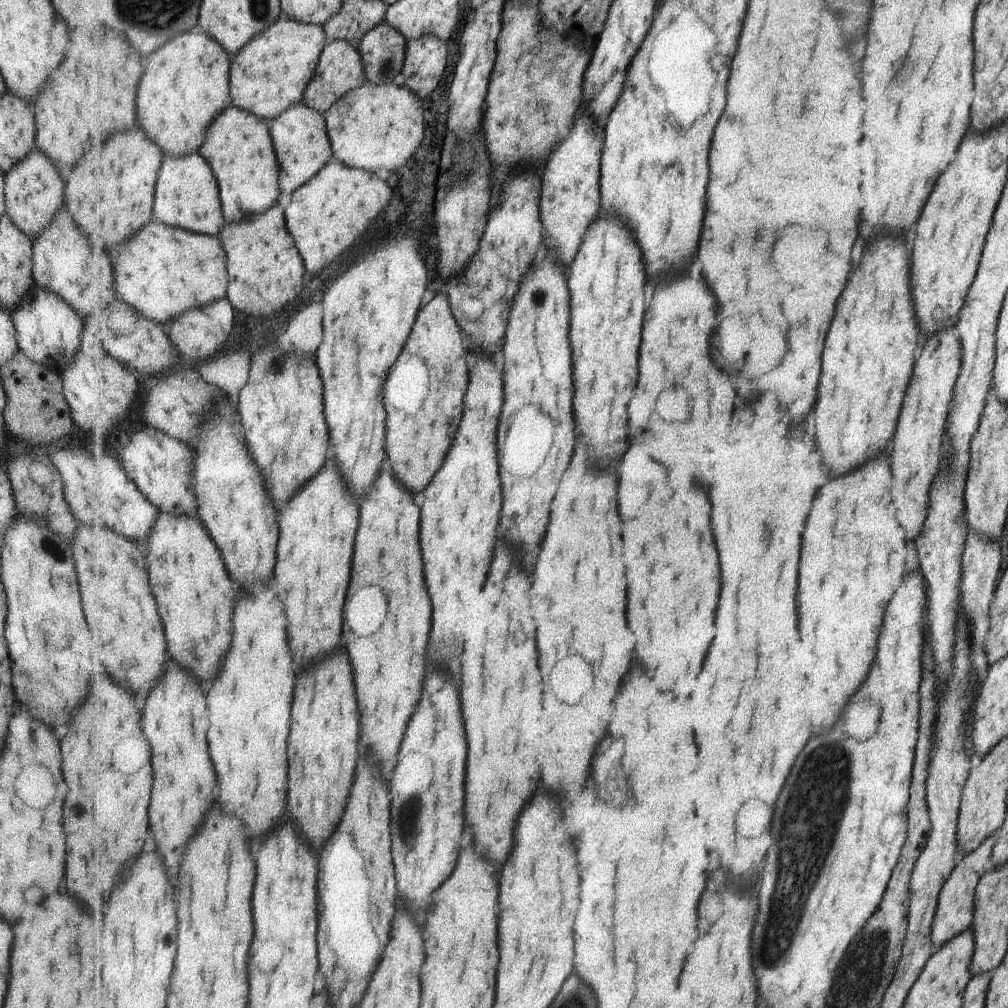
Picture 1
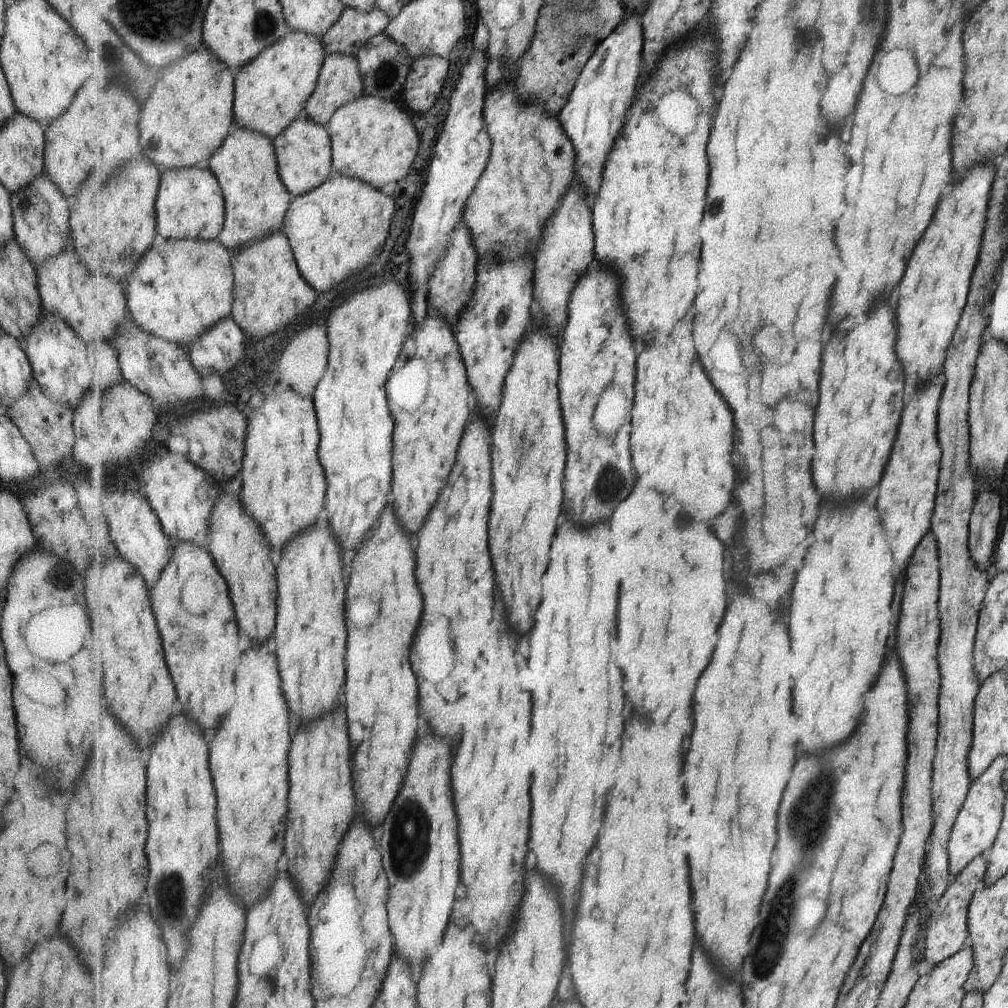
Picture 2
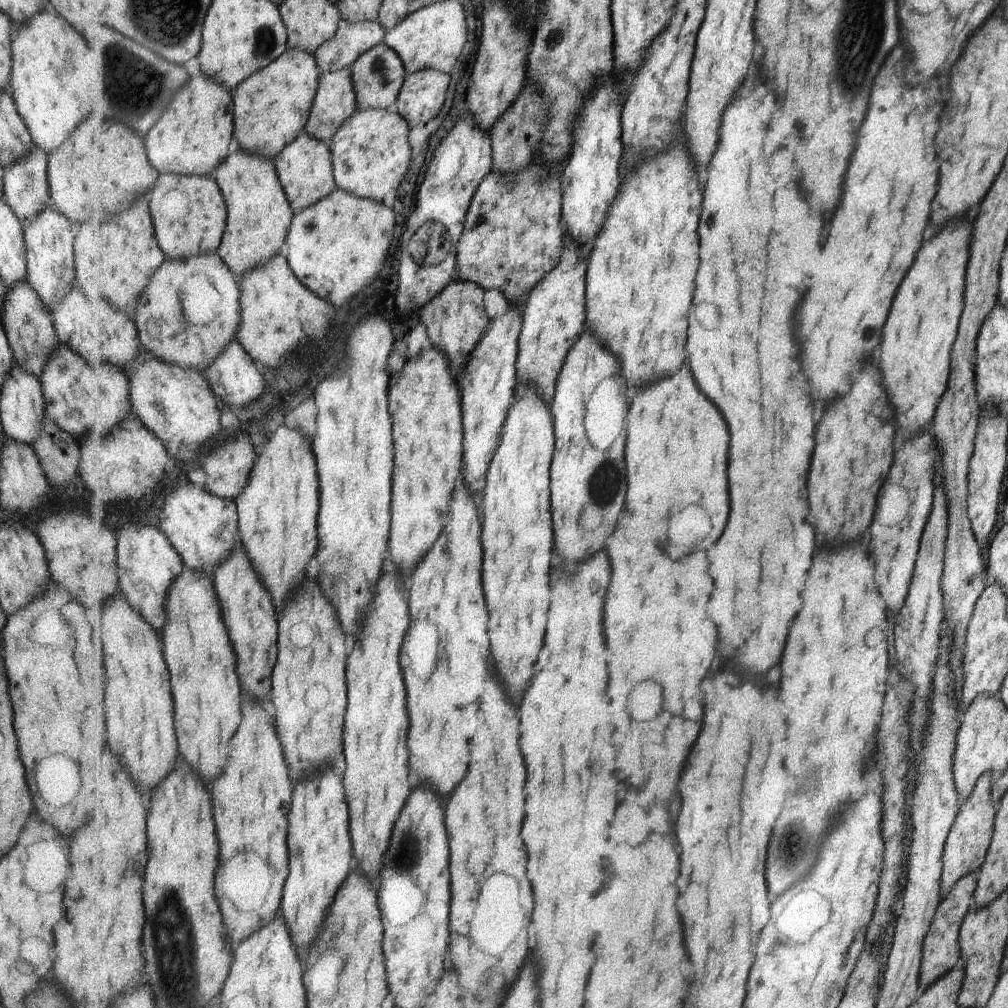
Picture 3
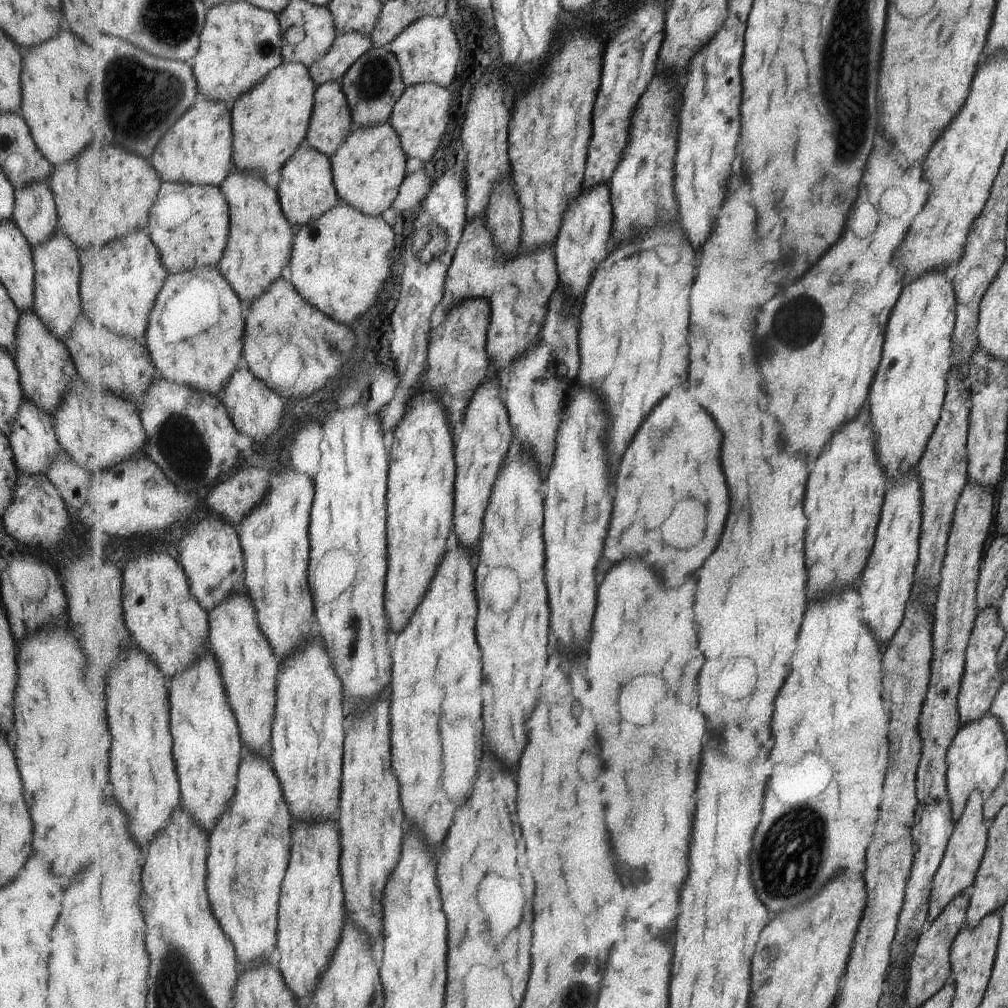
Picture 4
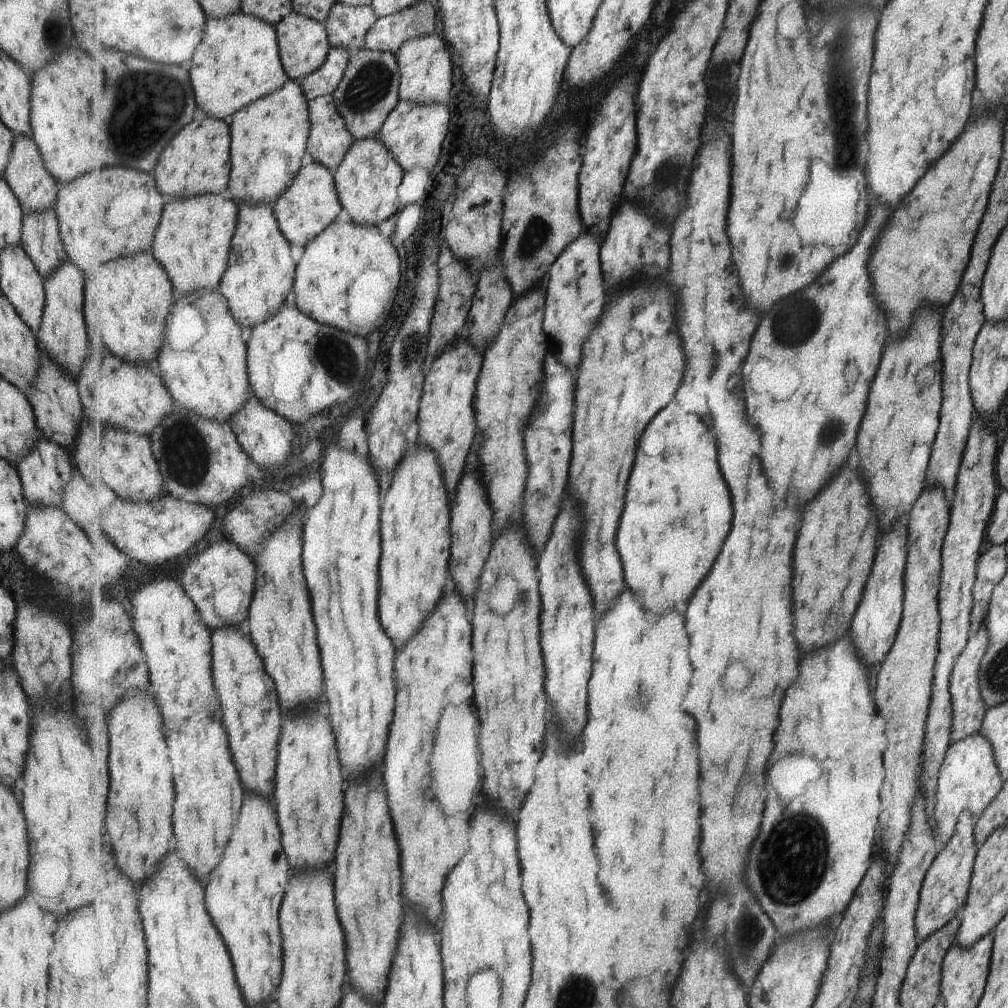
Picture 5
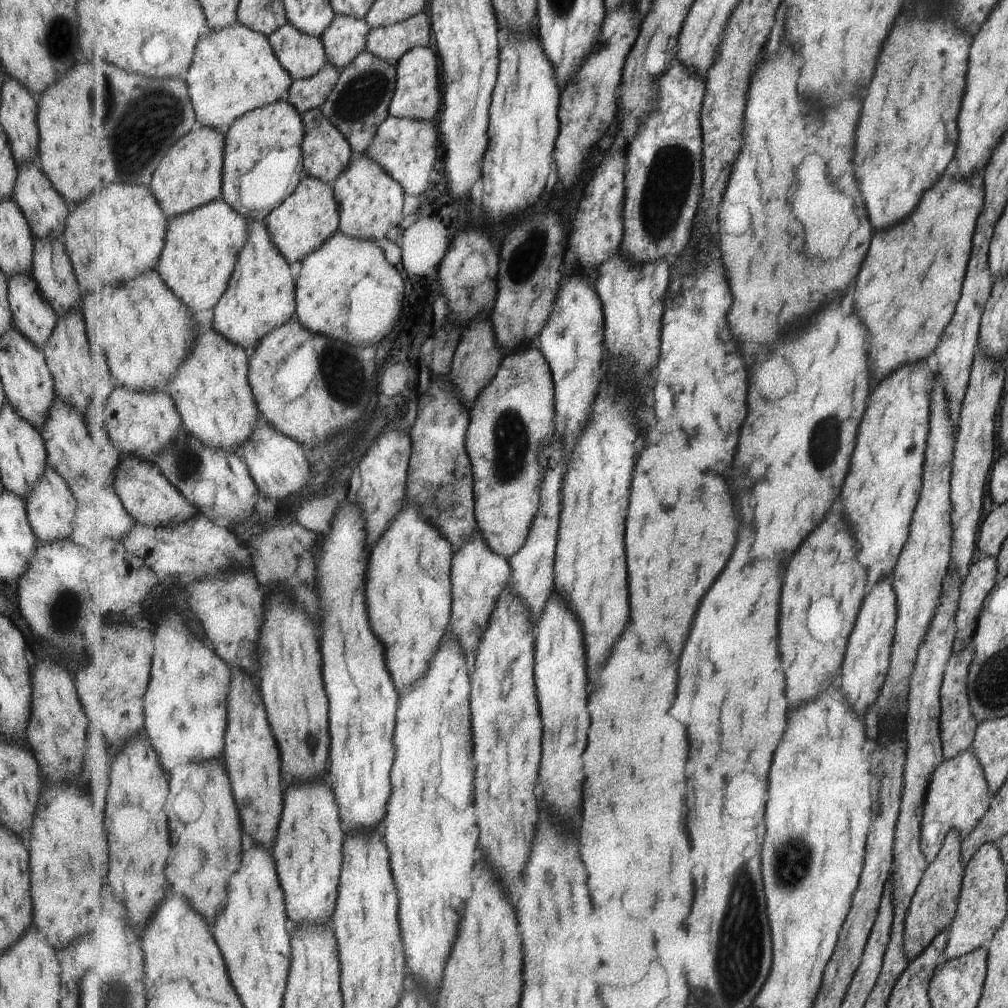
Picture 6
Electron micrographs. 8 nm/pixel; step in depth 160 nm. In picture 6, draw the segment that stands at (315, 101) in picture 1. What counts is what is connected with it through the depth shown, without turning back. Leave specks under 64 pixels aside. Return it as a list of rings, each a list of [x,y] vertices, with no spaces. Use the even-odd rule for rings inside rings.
[[[321,108],[307,111],[302,115],[302,121],[306,130],[306,136],[302,142],[305,176],[334,184],[354,160],[355,150],[346,136],[323,114]]]

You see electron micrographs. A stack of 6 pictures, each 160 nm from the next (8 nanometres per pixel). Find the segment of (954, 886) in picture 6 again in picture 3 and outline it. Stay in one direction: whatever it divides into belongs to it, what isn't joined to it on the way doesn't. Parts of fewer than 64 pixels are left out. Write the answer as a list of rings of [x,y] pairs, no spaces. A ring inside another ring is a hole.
[[[991,773],[979,775],[971,794],[966,798],[965,803],[959,807],[953,824],[949,829],[945,848],[942,850],[942,870],[939,888],[939,898],[941,900],[945,898],[945,895],[951,890],[957,880],[969,873],[977,872],[984,861],[992,835],[994,814],[996,813],[996,805],[990,799],[990,784],[992,780]]]

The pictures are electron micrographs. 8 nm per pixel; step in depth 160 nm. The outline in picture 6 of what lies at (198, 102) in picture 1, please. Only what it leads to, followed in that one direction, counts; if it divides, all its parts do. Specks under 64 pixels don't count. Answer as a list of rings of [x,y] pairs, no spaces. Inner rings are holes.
[[[213,128],[193,130],[175,144],[171,154],[163,160],[163,166],[155,172],[155,182],[151,184],[151,190],[155,190],[155,196],[163,202],[163,210],[167,210],[169,218],[191,212],[223,196],[223,158],[225,136]]]

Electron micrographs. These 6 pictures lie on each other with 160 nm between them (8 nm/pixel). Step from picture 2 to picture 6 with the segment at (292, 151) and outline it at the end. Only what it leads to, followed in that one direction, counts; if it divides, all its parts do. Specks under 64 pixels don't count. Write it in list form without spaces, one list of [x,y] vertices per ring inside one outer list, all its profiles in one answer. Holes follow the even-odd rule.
[[[304,175],[291,198],[265,217],[265,224],[274,245],[283,256],[290,263],[297,260],[303,262],[340,230],[341,219],[338,202],[334,195],[334,185]]]

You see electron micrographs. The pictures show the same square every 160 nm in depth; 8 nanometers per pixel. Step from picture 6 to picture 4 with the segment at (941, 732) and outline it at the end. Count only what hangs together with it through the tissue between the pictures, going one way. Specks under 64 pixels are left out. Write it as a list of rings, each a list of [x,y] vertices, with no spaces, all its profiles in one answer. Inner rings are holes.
[[[995,606],[981,609],[974,616],[972,629],[964,650],[964,665],[956,696],[956,709],[961,726],[977,722],[985,716],[991,706],[992,698],[1001,686],[996,652],[1004,637],[1004,630],[998,624]]]

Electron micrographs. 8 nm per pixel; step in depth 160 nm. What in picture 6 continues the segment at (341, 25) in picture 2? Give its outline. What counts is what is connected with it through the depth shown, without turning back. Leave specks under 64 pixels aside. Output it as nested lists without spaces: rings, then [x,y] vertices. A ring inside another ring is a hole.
[[[328,62],[325,68],[313,78],[294,81],[286,99],[301,115],[307,111],[321,108],[337,86],[340,71],[335,65]]]

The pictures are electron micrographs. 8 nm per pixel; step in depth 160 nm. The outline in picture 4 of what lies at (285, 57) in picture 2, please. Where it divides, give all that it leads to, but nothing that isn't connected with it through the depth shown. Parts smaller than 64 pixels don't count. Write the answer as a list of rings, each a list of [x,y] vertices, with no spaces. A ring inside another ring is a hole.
[[[284,62],[261,84],[250,90],[233,108],[235,122],[233,167],[259,170],[263,178],[282,172],[282,168],[307,140],[314,113],[314,94],[317,86],[310,69],[301,63]]]

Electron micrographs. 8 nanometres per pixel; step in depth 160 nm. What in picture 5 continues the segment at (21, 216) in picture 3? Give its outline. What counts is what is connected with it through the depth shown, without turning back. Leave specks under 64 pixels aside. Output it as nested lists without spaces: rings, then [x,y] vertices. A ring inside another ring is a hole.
[[[55,210],[23,215],[20,245],[41,278],[50,275],[67,256],[61,244]]]

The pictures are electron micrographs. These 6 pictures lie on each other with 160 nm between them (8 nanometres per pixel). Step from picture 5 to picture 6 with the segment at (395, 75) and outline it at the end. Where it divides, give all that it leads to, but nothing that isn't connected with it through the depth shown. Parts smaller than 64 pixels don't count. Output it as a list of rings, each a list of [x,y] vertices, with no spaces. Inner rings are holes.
[[[363,51],[347,68],[340,71],[337,86],[321,107],[323,114],[346,136],[356,154],[363,155],[374,141],[378,128],[390,116],[398,78],[397,66]]]

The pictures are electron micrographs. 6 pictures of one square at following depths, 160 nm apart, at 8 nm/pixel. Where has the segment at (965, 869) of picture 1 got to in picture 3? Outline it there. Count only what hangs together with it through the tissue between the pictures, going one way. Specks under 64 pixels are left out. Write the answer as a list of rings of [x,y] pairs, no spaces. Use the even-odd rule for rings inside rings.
[[[973,872],[957,880],[945,898],[942,898],[941,904],[937,906],[933,920],[930,922],[929,932],[922,941],[922,958],[918,977],[921,992],[961,962],[957,934],[963,917],[972,906],[972,894],[976,887],[975,876],[976,872]]]

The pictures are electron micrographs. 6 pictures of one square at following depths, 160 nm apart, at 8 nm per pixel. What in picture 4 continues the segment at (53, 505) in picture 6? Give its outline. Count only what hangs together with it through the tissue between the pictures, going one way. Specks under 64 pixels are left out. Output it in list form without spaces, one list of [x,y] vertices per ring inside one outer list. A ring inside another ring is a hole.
[[[23,399],[14,416],[8,441],[17,472],[25,475],[44,474],[61,450],[55,436],[52,418],[44,410],[35,406],[31,401]]]

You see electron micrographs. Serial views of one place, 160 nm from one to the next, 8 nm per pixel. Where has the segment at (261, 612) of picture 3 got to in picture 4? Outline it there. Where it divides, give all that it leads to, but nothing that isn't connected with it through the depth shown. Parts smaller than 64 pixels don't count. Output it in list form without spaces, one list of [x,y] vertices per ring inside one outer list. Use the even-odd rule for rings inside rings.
[[[230,595],[212,611],[208,611],[208,614],[211,650],[215,650],[219,666],[223,666],[222,679],[226,695],[235,710],[235,716],[239,718],[239,728],[243,730],[243,744],[251,752],[259,754],[271,742],[271,724],[277,706],[277,674],[281,670],[279,660],[257,626],[255,608],[249,596]]]

